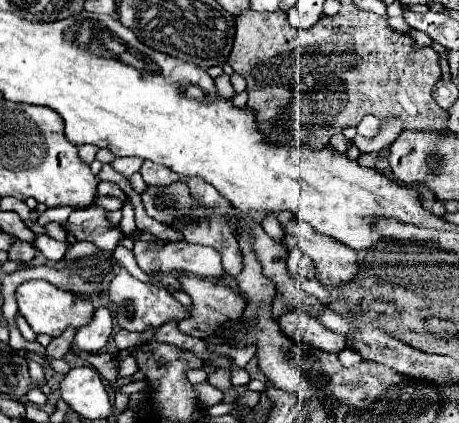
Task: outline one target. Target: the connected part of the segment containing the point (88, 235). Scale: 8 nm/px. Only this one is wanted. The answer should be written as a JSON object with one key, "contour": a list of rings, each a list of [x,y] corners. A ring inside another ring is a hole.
{"contour":[[[88,207],[88,209],[76,209],[70,219],[66,229],[78,239],[78,241],[90,241],[96,247],[104,249],[104,251],[112,251],[118,241],[122,241],[124,237],[134,237],[140,231],[136,229],[130,235],[124,235],[120,225],[110,223],[108,219],[108,211],[104,207]]]}

